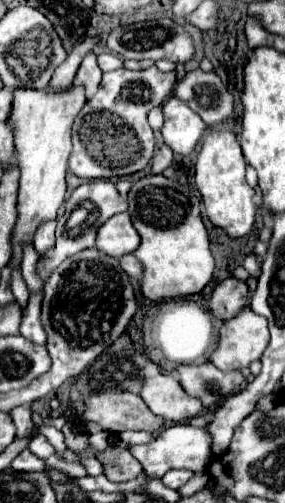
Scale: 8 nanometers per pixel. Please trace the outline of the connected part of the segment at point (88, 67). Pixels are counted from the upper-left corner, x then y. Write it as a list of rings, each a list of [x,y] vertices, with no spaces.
[[[90,52],[84,56],[84,60],[80,64],[76,78],[74,78],[74,84],[84,84],[86,86],[86,98],[92,98],[100,86],[100,78],[102,78],[102,70],[96,62],[96,54]]]

